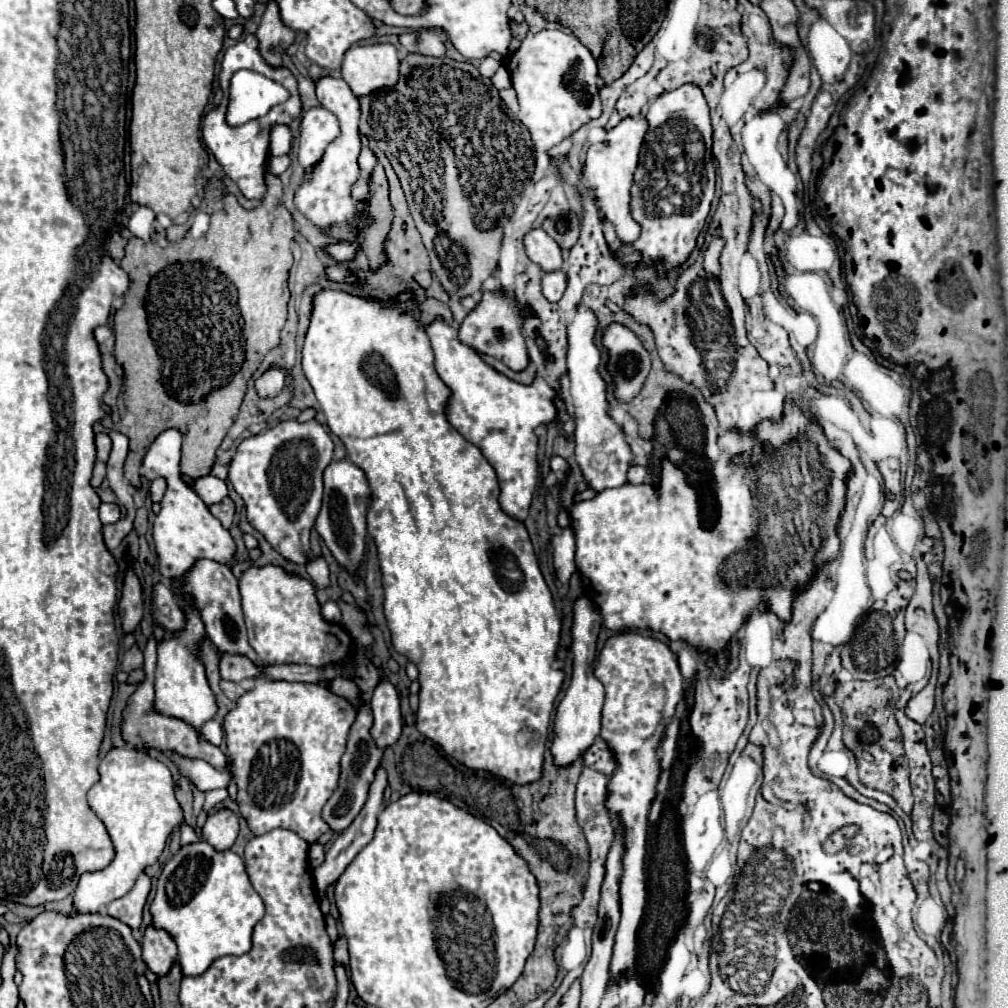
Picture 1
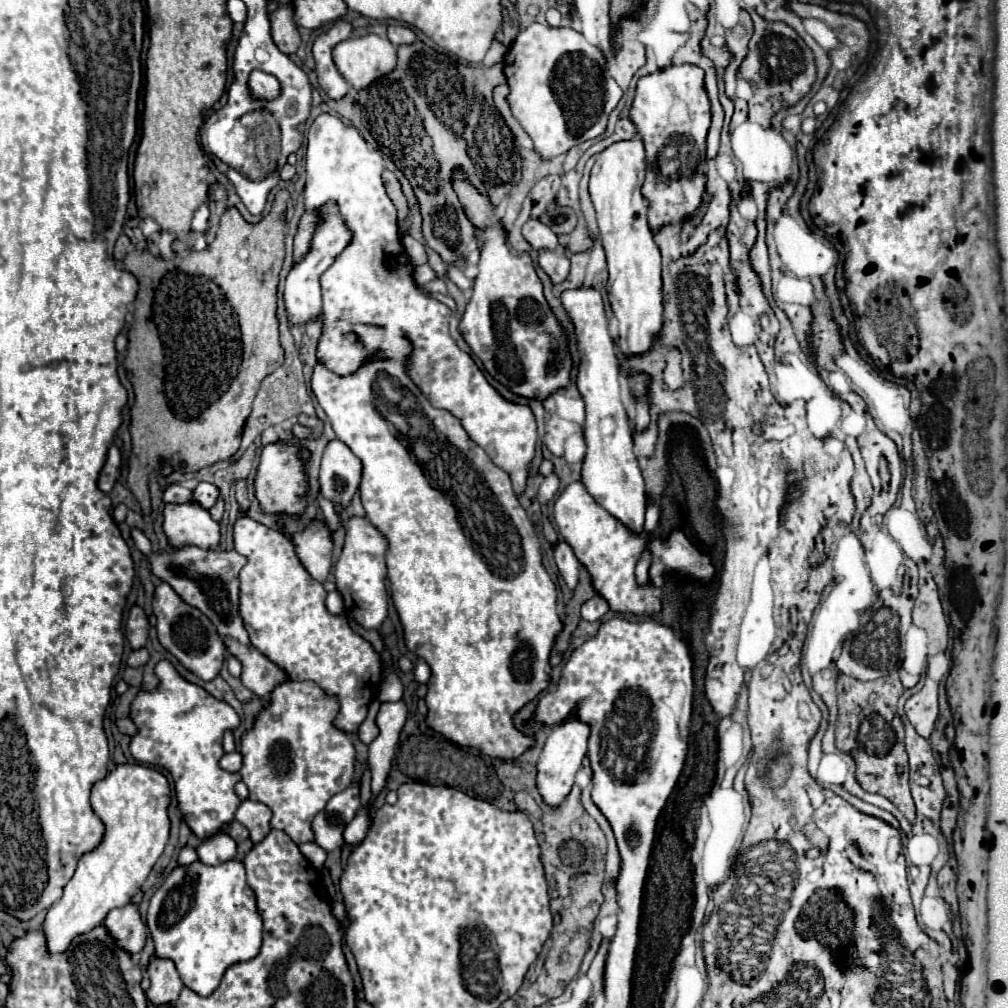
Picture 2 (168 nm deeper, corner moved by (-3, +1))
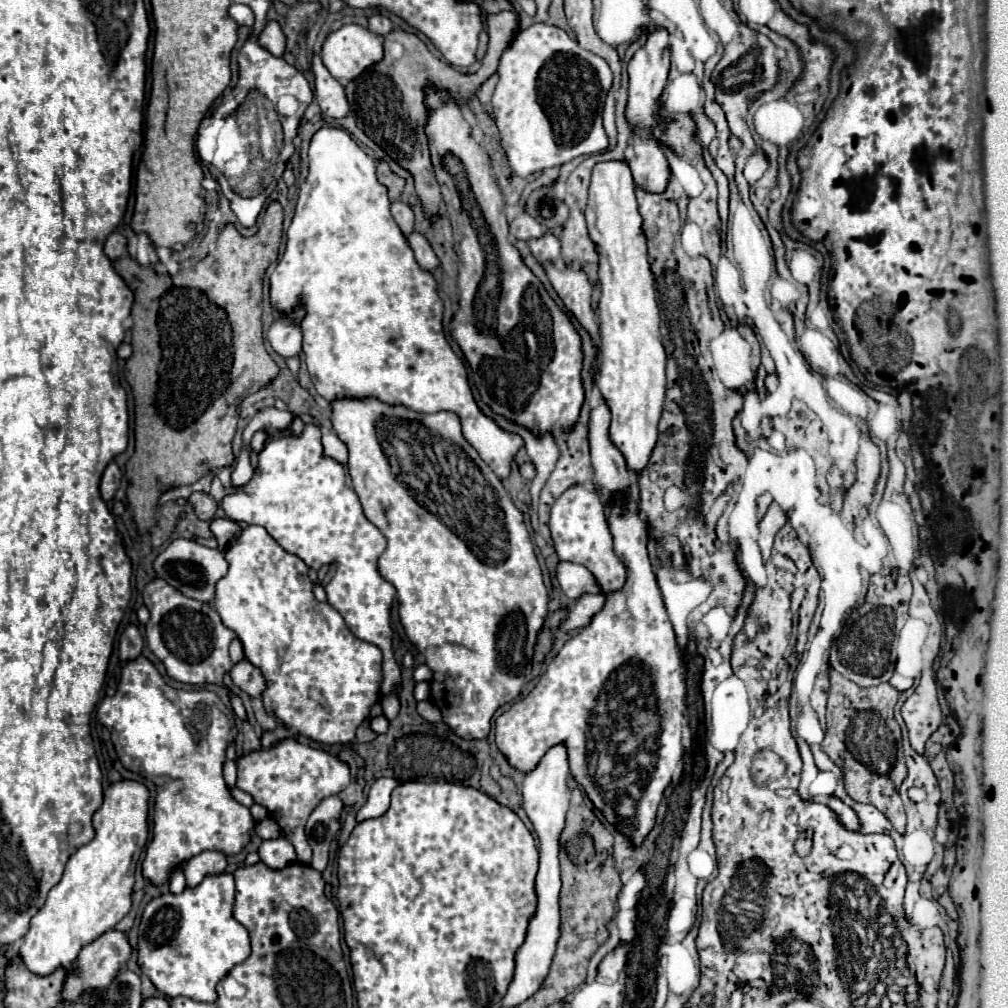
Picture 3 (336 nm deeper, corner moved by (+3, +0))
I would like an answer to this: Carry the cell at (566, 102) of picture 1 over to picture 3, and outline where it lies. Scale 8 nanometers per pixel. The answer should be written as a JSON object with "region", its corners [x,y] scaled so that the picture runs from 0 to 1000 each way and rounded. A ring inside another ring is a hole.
{"region":[[[531,23],[523,29],[517,29],[499,51],[493,74],[495,82],[489,92],[489,110],[497,130],[497,144],[503,152],[503,160],[515,176],[523,176],[545,166],[555,166],[574,154],[588,154],[602,148],[602,134],[598,130],[596,112],[602,92],[608,84],[608,72],[604,70],[600,59],[578,49],[559,29],[541,23]]]}

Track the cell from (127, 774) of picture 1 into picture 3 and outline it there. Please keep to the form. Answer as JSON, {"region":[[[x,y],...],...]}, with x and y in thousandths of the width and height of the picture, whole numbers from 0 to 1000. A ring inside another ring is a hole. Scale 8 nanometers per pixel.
{"region":[[[120,773],[110,777],[102,785],[102,797],[92,807],[92,820],[94,830],[78,840],[64,858],[63,872],[49,884],[45,898],[39,902],[39,906],[31,912],[29,924],[23,930],[23,938],[19,941],[19,947],[25,955],[25,959],[35,967],[49,967],[57,959],[66,959],[72,955],[80,943],[80,939],[100,926],[112,922],[130,902],[130,884],[134,876],[134,862],[136,854],[142,846],[142,840],[148,832],[148,818],[146,818],[146,807],[148,807],[148,783],[132,773]]]}

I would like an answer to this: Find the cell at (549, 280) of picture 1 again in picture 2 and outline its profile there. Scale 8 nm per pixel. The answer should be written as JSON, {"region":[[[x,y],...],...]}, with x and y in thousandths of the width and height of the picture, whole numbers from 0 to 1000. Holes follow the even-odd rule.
{"region":[[[535,248],[535,264],[545,272],[549,282],[553,282],[564,272],[564,254],[557,248]]]}

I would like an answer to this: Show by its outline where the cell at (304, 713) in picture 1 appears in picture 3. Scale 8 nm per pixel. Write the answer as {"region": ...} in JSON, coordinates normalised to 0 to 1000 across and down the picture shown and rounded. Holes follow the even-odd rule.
{"region":[[[293,731],[273,735],[267,743],[247,745],[235,753],[235,781],[245,785],[253,797],[267,805],[267,811],[279,820],[283,832],[293,840],[295,852],[309,856],[309,840],[303,832],[303,816],[309,805],[324,789],[334,789],[348,777],[346,759],[334,749],[297,737]]]}

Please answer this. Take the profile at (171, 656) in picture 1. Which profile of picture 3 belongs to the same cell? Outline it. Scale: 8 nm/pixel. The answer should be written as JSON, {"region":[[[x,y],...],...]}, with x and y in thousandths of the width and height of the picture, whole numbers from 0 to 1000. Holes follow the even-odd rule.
{"region":[[[140,650],[122,662],[118,684],[112,691],[104,691],[98,697],[96,713],[110,725],[110,733],[114,737],[114,745],[120,757],[128,765],[138,765],[144,773],[156,779],[152,834],[148,836],[146,850],[142,854],[142,868],[150,876],[160,878],[168,870],[168,866],[178,860],[180,854],[186,854],[191,848],[197,848],[199,844],[215,842],[225,848],[231,848],[237,846],[247,836],[247,822],[251,820],[247,803],[229,791],[227,781],[221,775],[223,743],[227,737],[231,737],[229,707],[211,686],[176,686],[164,680],[158,666],[150,660],[148,654]]]}

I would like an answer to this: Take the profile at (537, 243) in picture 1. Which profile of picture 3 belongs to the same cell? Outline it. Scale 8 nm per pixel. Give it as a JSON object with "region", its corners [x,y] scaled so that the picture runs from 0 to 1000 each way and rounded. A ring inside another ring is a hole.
{"region":[[[517,211],[517,213],[513,213],[513,215],[507,219],[505,231],[507,231],[511,237],[525,239],[525,237],[533,237],[533,235],[541,233],[541,225],[537,225],[531,217],[525,217],[523,211]]]}

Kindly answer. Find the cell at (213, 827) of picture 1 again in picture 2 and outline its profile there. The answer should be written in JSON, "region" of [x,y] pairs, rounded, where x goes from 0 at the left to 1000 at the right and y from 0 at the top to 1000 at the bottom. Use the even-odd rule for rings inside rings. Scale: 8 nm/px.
{"region":[[[219,825],[209,833],[203,833],[197,841],[195,841],[195,849],[197,855],[205,857],[205,859],[215,859],[221,857],[225,853],[231,853],[235,845],[235,837],[231,831],[227,831],[227,827]]]}

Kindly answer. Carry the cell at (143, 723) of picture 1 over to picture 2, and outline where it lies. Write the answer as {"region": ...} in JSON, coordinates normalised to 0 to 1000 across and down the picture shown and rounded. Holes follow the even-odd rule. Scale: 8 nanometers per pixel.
{"region":[[[237,746],[223,748],[223,750],[219,752],[219,762],[225,764],[225,766],[237,766],[237,764],[239,764],[239,748],[237,748]]]}

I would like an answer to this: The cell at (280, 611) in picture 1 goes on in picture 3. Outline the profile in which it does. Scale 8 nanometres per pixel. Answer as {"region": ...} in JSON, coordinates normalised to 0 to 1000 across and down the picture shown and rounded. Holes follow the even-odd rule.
{"region":[[[245,521],[233,541],[223,547],[227,557],[225,570],[215,578],[213,604],[223,622],[235,628],[245,654],[261,666],[265,684],[261,699],[285,721],[295,721],[299,729],[314,737],[350,737],[352,723],[366,709],[368,699],[376,693],[378,678],[378,646],[376,642],[354,634],[342,620],[336,606],[318,600],[311,590],[311,578],[305,570],[305,561],[287,551],[281,543],[257,521]]]}

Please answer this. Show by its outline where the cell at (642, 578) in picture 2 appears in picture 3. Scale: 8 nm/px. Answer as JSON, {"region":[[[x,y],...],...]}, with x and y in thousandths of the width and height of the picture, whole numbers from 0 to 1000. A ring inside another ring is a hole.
{"region":[[[586,588],[586,590],[578,590],[572,598],[563,602],[563,614],[557,620],[557,624],[566,626],[566,624],[574,624],[574,622],[582,622],[586,618],[586,614],[598,604],[602,592],[598,588]]]}

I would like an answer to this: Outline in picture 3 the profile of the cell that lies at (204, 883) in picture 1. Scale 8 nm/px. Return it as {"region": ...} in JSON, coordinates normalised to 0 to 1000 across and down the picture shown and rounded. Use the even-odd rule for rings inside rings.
{"region":[[[229,866],[205,868],[195,880],[184,880],[182,886],[164,886],[152,890],[138,916],[138,959],[166,991],[188,989],[191,993],[211,995],[213,977],[247,945],[247,926],[231,910],[233,872]]]}

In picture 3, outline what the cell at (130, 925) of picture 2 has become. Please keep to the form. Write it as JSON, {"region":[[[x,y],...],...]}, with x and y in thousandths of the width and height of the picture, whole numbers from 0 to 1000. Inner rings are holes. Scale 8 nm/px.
{"region":[[[108,922],[102,928],[98,928],[96,932],[92,932],[88,938],[84,938],[76,949],[76,953],[72,955],[70,963],[68,963],[68,971],[64,973],[64,993],[72,993],[72,991],[80,991],[80,987],[84,983],[92,983],[92,981],[104,981],[114,969],[116,965],[124,959],[124,955],[130,949],[130,936],[126,926],[116,924],[116,922]]]}

